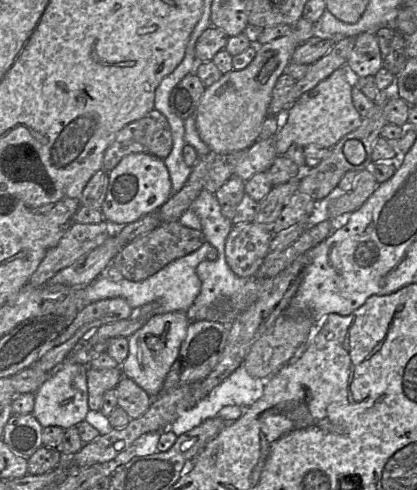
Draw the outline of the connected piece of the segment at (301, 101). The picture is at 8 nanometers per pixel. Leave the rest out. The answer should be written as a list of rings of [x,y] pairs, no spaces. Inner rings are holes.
[[[341,67],[314,88],[302,94],[288,109],[286,124],[275,134],[276,153],[286,154],[293,143],[303,147],[314,145],[332,148],[343,136],[358,128],[362,117],[352,103],[352,87],[353,77],[346,67]]]

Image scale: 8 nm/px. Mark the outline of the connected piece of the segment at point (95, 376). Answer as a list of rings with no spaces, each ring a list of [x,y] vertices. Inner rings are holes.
[[[120,366],[110,369],[87,370],[88,407],[92,412],[99,413],[106,391],[115,388],[123,377]]]

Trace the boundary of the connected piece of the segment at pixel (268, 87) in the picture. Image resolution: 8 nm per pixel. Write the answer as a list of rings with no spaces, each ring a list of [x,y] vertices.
[[[291,33],[257,45],[256,56],[247,67],[223,74],[217,82],[205,89],[195,111],[195,119],[201,140],[212,152],[223,155],[246,150],[260,139],[276,81],[299,45]]]

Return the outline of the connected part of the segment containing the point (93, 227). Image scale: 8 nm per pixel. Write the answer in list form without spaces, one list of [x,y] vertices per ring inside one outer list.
[[[106,221],[98,224],[75,222],[58,244],[47,250],[27,285],[34,287],[45,285],[59,271],[104,243],[111,234],[112,230]]]

